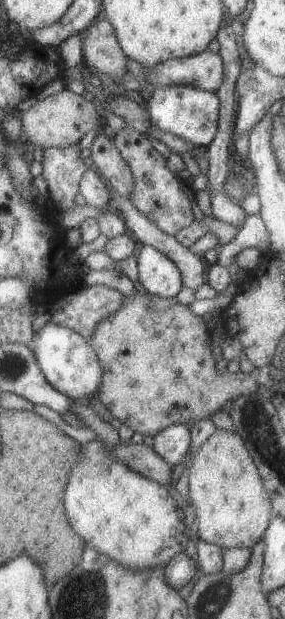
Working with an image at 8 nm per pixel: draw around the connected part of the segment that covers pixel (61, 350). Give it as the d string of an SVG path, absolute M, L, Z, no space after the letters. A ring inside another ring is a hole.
M47 323L38 334L34 333L31 350L35 353L40 370L49 384L75 402L91 400L100 389L103 369L90 341L70 328Z

